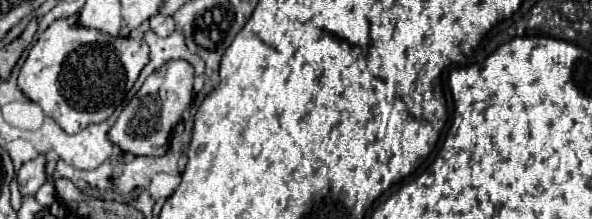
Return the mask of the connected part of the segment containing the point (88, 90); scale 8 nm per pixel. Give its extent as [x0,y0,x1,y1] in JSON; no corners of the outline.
[17,19,149,135]

